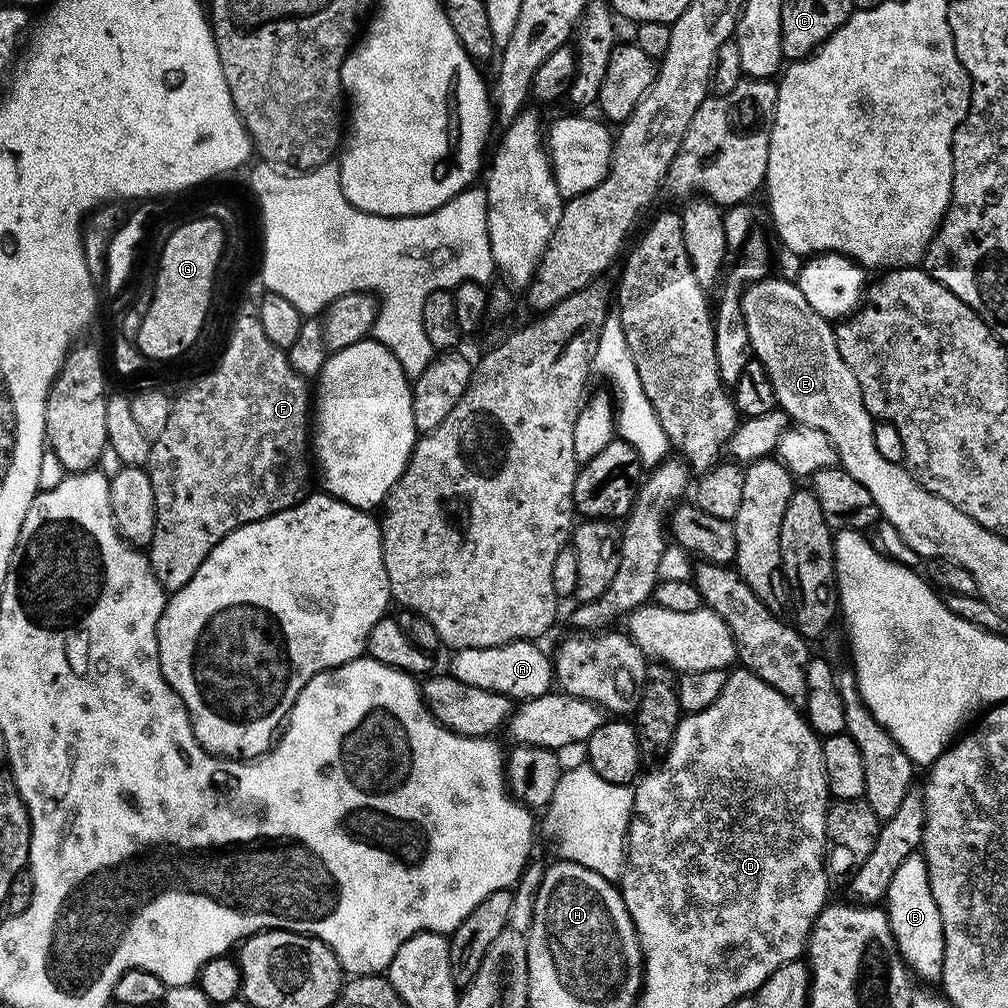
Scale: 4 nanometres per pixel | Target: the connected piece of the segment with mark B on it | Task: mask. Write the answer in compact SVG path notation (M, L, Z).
M919 851L912 852L910 858L906 858L906 862L902 862L902 866L898 866L894 879L890 881L890 890L886 897L886 911L890 930L896 939L896 950L907 964L909 972L920 982L928 982L924 980L939 981L944 961L942 914L938 914L938 902L934 902L934 894L930 894L930 874L923 855Z

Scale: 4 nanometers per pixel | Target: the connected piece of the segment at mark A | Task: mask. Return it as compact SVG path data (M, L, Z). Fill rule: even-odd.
M515 640L502 646L489 648L461 648L453 651L450 675L466 686L478 686L482 690L497 692L516 702L533 700L550 691L554 684L554 664L539 643Z

